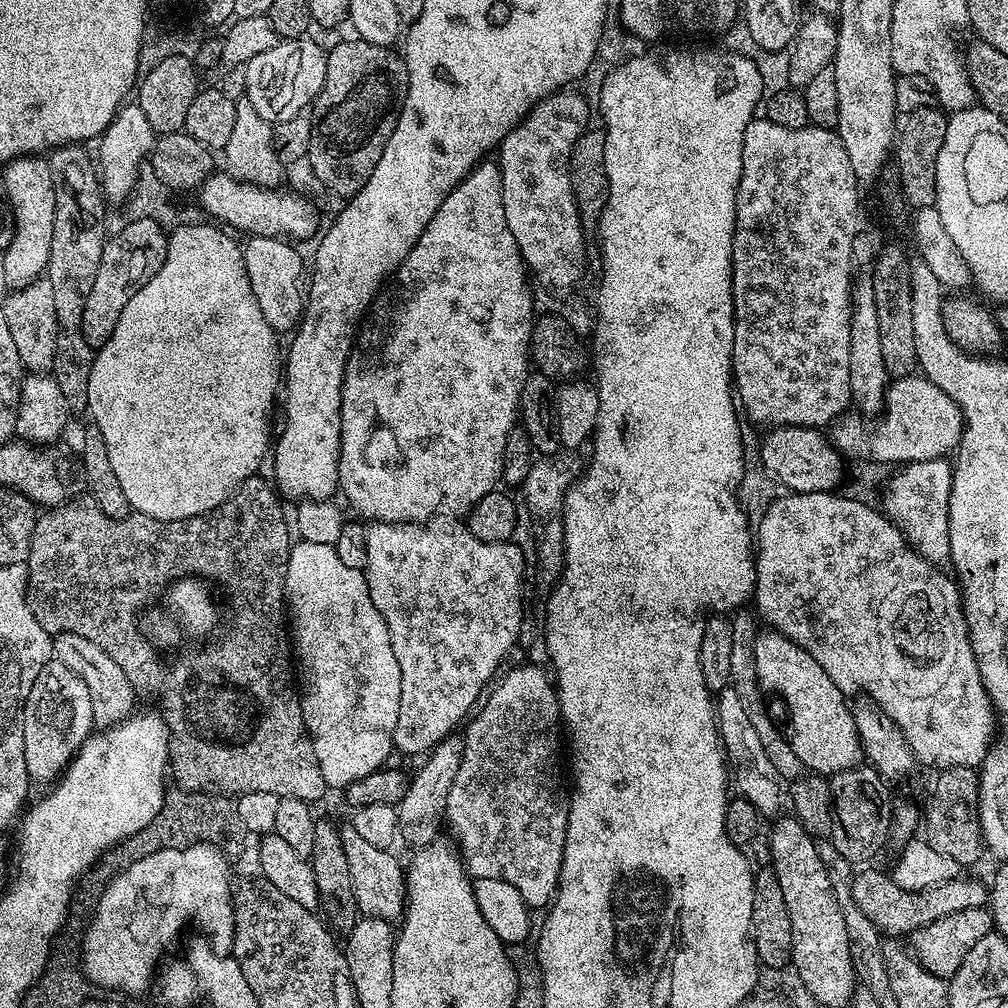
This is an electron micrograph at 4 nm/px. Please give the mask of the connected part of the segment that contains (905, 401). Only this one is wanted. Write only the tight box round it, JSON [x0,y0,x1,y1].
[831,374,964,466]

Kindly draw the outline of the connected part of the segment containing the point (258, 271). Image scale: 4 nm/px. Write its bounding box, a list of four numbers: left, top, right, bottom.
[242,236,306,334]

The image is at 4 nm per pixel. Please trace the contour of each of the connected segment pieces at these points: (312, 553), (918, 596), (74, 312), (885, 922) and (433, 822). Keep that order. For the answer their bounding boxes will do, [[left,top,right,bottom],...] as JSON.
[[284,539,402,790],[754,491,998,770],[46,144,106,412],[852,866,989,934],[396,735,464,849]]

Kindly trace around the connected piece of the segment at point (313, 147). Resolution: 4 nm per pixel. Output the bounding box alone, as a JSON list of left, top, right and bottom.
[306,38,408,198]

